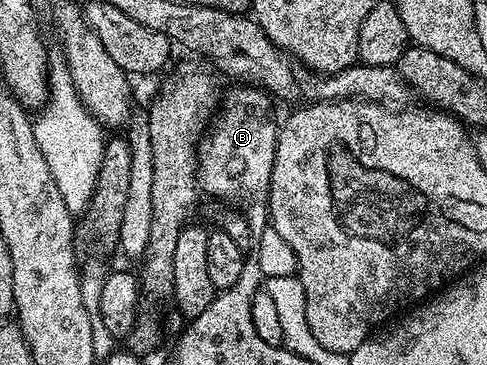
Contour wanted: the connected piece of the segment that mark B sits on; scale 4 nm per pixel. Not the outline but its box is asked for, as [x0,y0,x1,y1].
[198,86,280,237]

